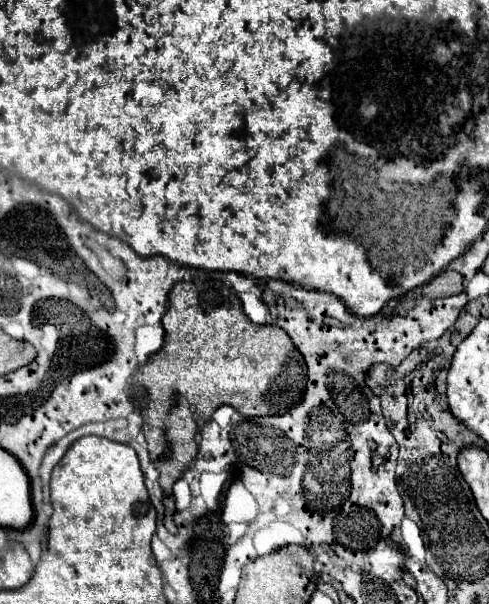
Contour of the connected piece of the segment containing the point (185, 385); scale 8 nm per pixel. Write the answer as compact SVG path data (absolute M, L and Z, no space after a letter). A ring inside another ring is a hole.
M206 279L206 281L178 281L170 291L170 307L162 317L164 325L164 345L158 353L150 355L144 365L140 365L138 373L132 377L132 395L138 413L144 419L144 437L148 441L148 451L152 465L158 469L158 483L164 491L164 527L168 531L174 529L174 501L172 501L172 485L182 475L182 471L196 457L196 433L202 429L204 421L220 405L232 405L244 417L254 415L276 415L284 413L292 405L298 405L296 397L302 399L306 387L306 363L300 351L294 347L288 333L284 333L278 325L256 325L252 323L244 311L238 295L226 287L222 281ZM178 347L184 351L184 359L178 359ZM186 401L188 415L172 415L172 407Z

